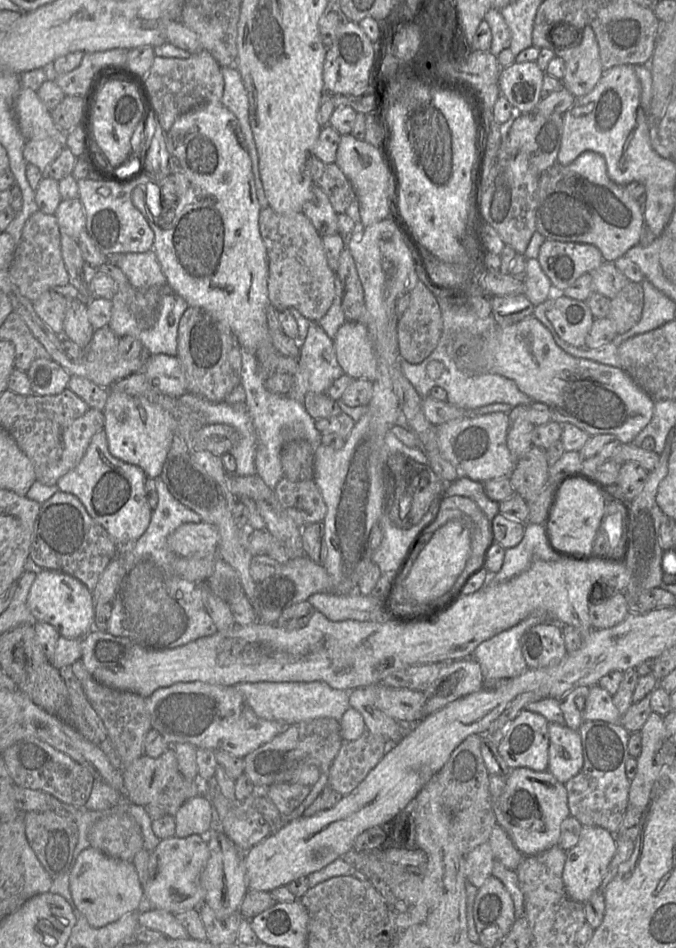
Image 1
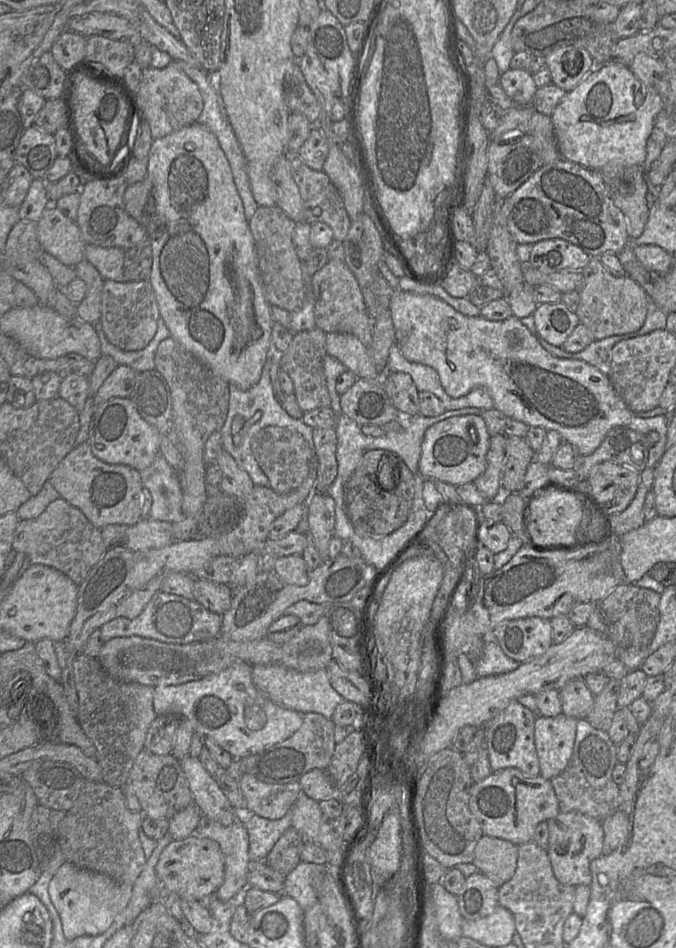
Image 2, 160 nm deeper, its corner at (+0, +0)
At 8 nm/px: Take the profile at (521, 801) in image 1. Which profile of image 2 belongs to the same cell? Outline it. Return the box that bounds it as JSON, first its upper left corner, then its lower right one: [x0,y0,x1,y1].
[469,768,561,846]

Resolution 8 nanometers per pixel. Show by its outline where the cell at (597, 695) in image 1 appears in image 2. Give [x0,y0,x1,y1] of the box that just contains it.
[559,678,594,720]

